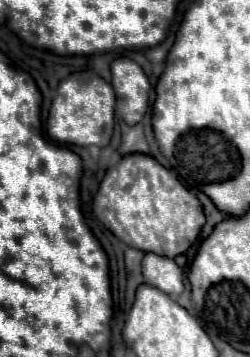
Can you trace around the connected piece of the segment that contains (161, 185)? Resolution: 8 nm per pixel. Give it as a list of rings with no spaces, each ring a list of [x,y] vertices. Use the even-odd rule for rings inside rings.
[[[142,153],[124,155],[116,167],[106,171],[92,209],[98,221],[126,245],[170,259],[186,253],[204,225],[200,201],[154,157]]]

